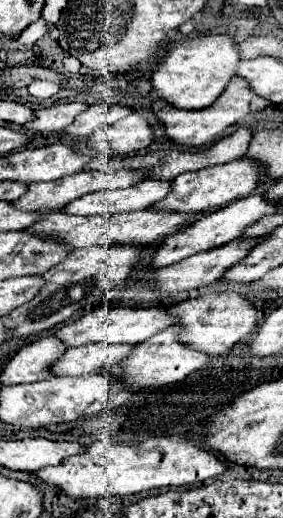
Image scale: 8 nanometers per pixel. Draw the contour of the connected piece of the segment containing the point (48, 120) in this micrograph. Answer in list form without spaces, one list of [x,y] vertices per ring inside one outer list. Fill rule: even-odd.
[[[61,102],[53,104],[49,108],[41,108],[35,112],[35,118],[25,124],[25,130],[35,130],[35,132],[61,132],[65,130],[77,114],[85,112],[89,104],[83,102]]]

